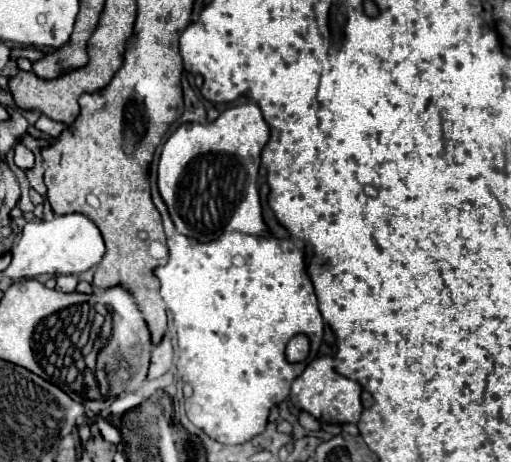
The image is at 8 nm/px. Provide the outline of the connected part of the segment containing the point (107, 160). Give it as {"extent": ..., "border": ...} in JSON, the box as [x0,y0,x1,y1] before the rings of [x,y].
{"extent":[42,27,183,343],"border":[[[132,27],[132,35],[124,43],[122,67],[118,69],[118,73],[104,89],[96,93],[84,93],[80,97],[80,115],[76,117],[76,121],[68,125],[48,147],[42,149],[42,159],[46,163],[44,181],[48,187],[48,201],[52,205],[52,211],[58,215],[82,213],[90,217],[98,225],[106,241],[106,255],[94,271],[94,285],[100,289],[124,285],[126,289],[130,289],[148,321],[154,343],[160,343],[162,335],[166,333],[166,303],[160,297],[160,281],[154,275],[154,269],[160,265],[160,261],[150,257],[148,245],[152,241],[166,243],[166,235],[162,231],[160,213],[156,215],[156,207],[150,199],[148,165],[170,123],[174,123],[182,115],[182,111],[174,107],[174,103],[182,103],[182,91],[178,91],[182,75],[178,75],[178,71],[183,71],[178,43],[166,43],[166,39],[158,39],[158,35],[154,35],[150,43],[142,43],[142,39],[134,35]]]}

